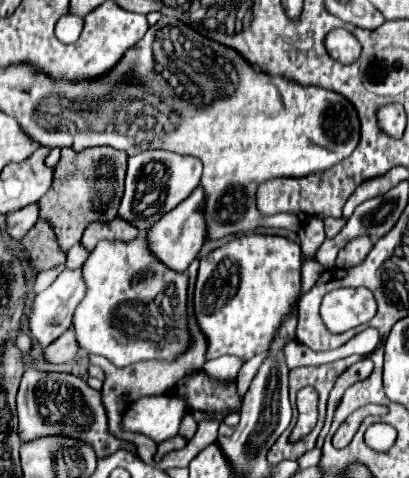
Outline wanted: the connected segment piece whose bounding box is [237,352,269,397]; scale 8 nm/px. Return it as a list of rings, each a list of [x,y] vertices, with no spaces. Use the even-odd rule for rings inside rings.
[[[264,352],[254,356],[252,359],[247,361],[239,371],[239,375],[237,376],[237,392],[241,397],[243,397],[247,392],[254,376],[259,369],[259,366],[261,366],[262,362],[267,358],[268,355],[268,352]]]

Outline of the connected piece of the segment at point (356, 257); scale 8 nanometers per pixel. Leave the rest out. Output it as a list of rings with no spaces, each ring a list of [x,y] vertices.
[[[360,236],[358,240],[350,240],[350,244],[346,244],[336,258],[336,266],[358,266],[366,254],[370,252],[370,248],[374,246],[374,242],[370,240],[370,236]]]

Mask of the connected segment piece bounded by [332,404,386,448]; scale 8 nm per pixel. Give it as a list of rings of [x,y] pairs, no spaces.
[[[366,404],[362,408],[358,408],[356,412],[352,412],[352,416],[348,416],[344,420],[344,424],[340,424],[340,428],[336,430],[334,438],[332,438],[332,444],[336,448],[344,448],[350,444],[350,440],[354,438],[354,434],[358,432],[362,420],[366,416],[372,416],[372,414],[386,414],[386,408],[384,406],[376,406],[376,404]]]

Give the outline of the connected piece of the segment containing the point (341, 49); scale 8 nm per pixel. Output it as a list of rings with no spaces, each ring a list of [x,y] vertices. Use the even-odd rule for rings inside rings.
[[[336,28],[330,30],[324,38],[324,46],[328,50],[328,54],[344,64],[350,64],[354,60],[358,60],[360,56],[360,42],[346,30],[346,28]]]

